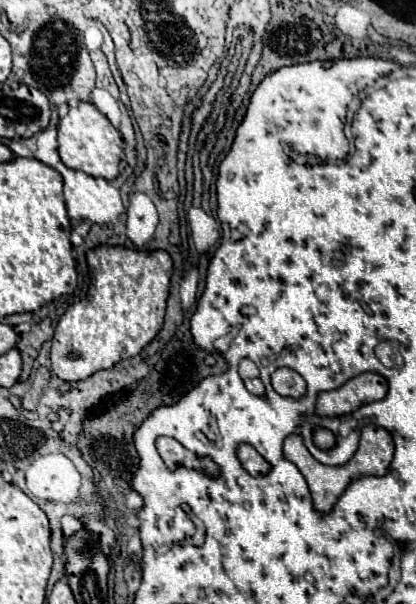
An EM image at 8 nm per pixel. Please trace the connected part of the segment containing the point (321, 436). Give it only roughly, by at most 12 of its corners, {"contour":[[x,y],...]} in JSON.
{"contour":[[314,428],[314,444],[320,450],[336,446],[336,436],[328,428]]}

